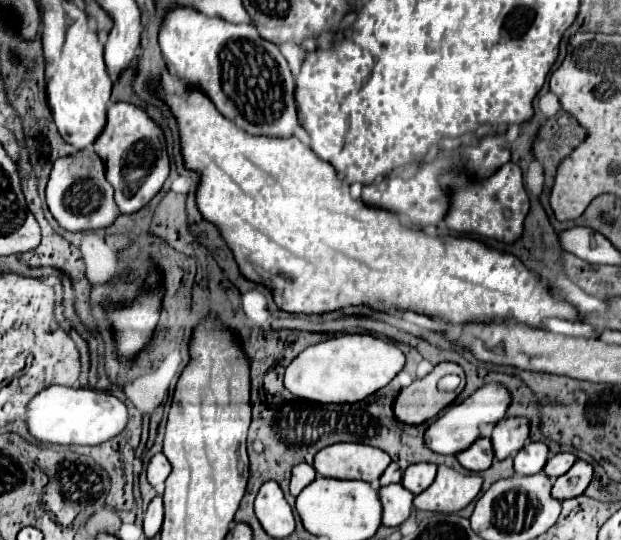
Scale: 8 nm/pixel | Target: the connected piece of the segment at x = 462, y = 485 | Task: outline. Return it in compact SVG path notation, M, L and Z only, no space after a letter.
M446 465L438 467L434 483L414 497L414 507L422 511L456 513L464 509L480 493L480 475L462 475Z

